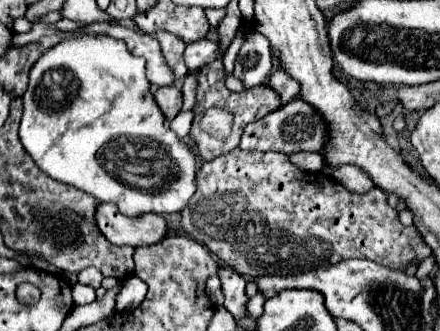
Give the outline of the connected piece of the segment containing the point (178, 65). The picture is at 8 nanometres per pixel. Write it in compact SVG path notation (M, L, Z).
M158 31L156 37L160 41L162 55L164 55L168 67L174 71L174 83L180 83L180 79L184 79L188 75L188 69L186 69L184 59L182 59L182 51L184 51L186 43L180 41L178 37L166 33L166 31Z

